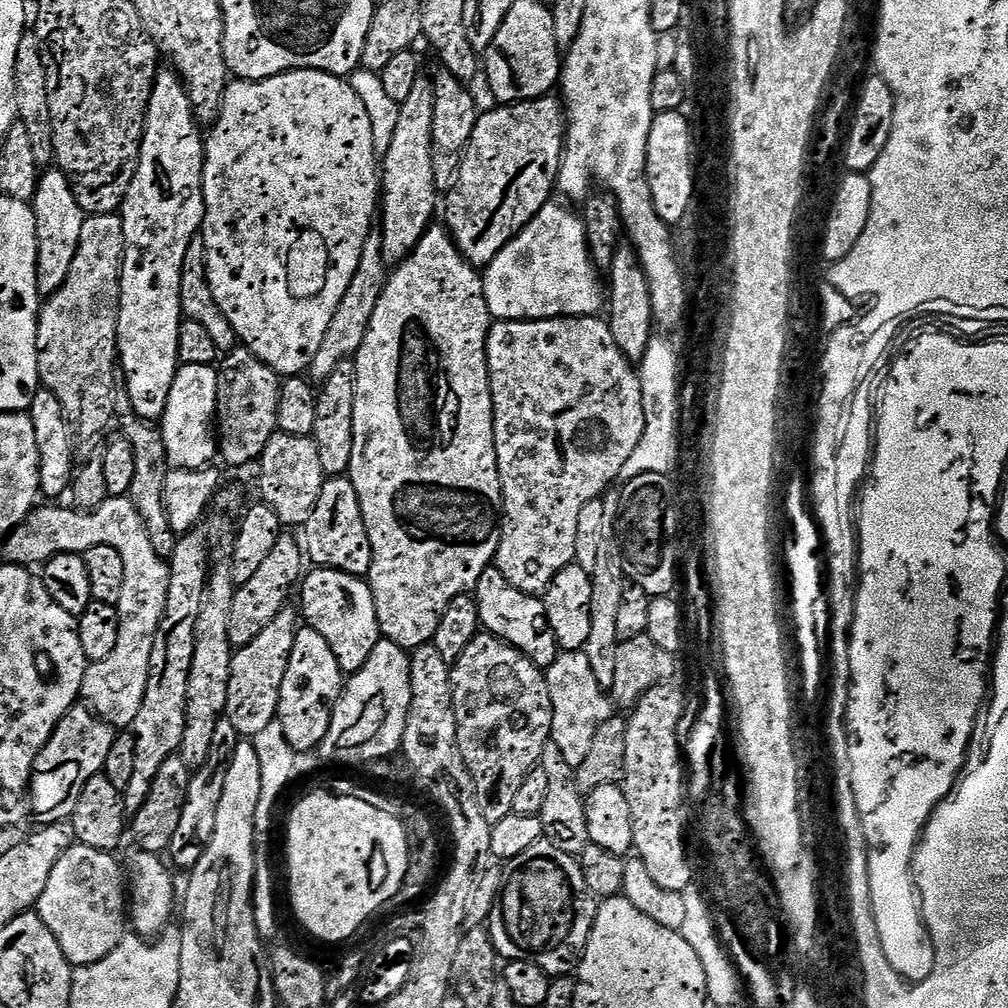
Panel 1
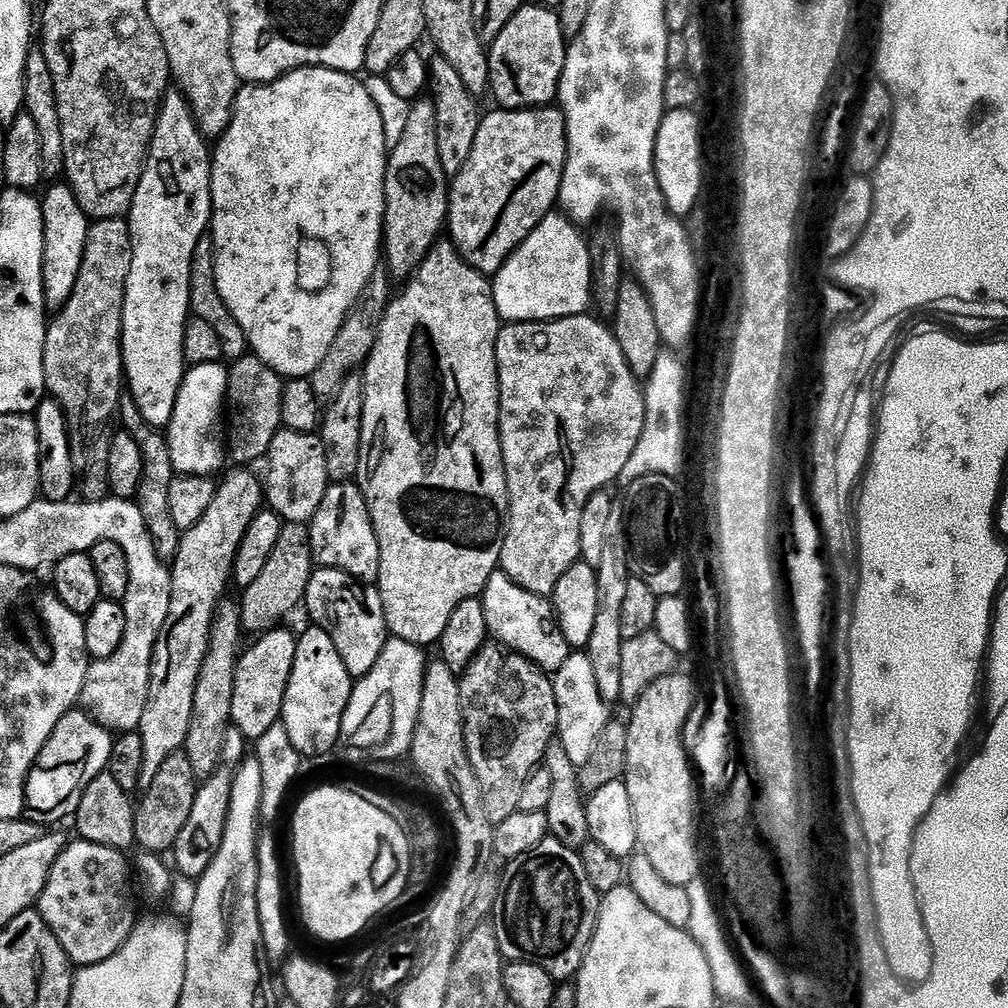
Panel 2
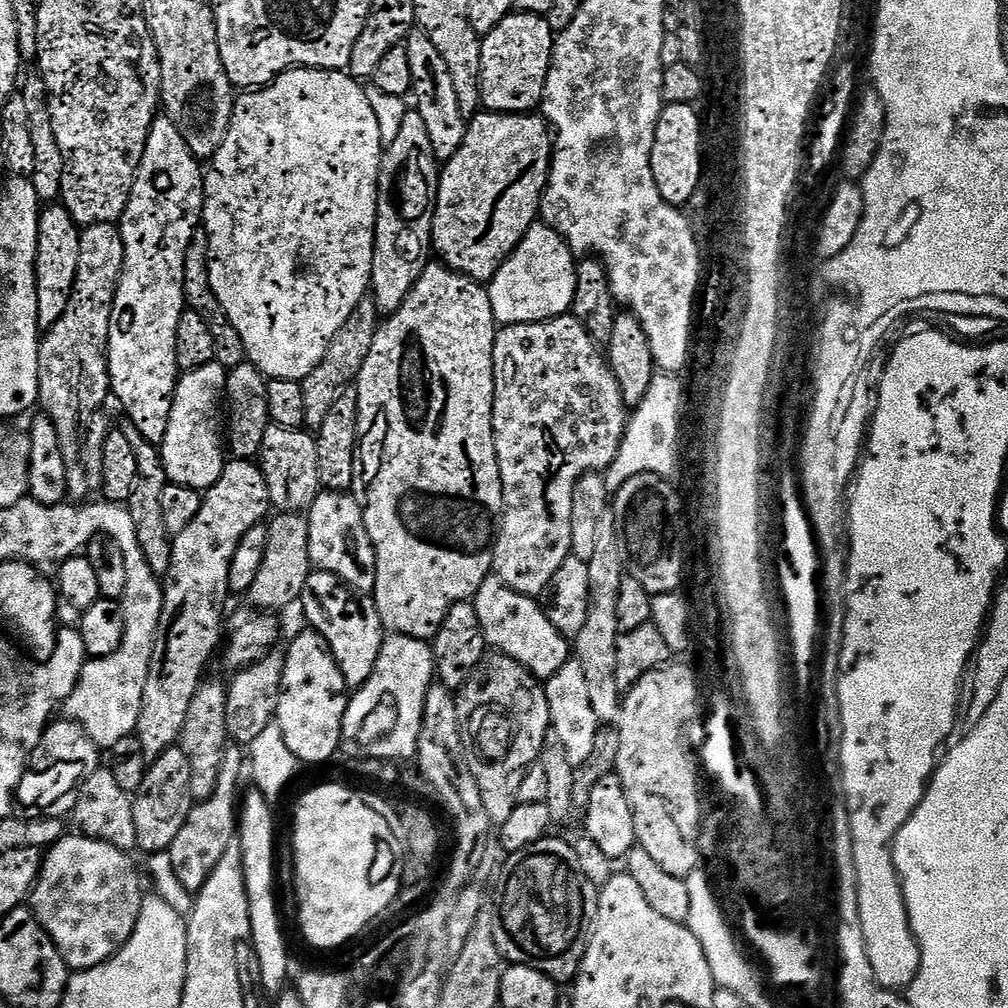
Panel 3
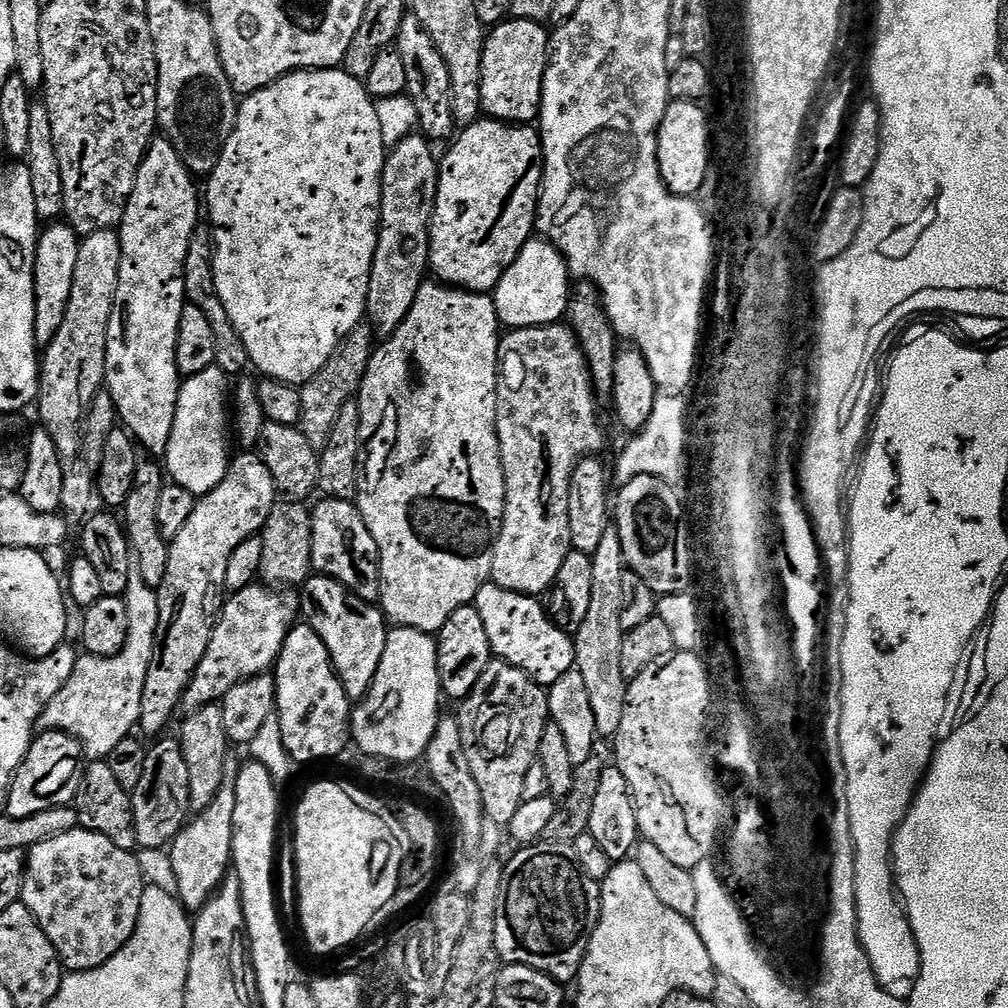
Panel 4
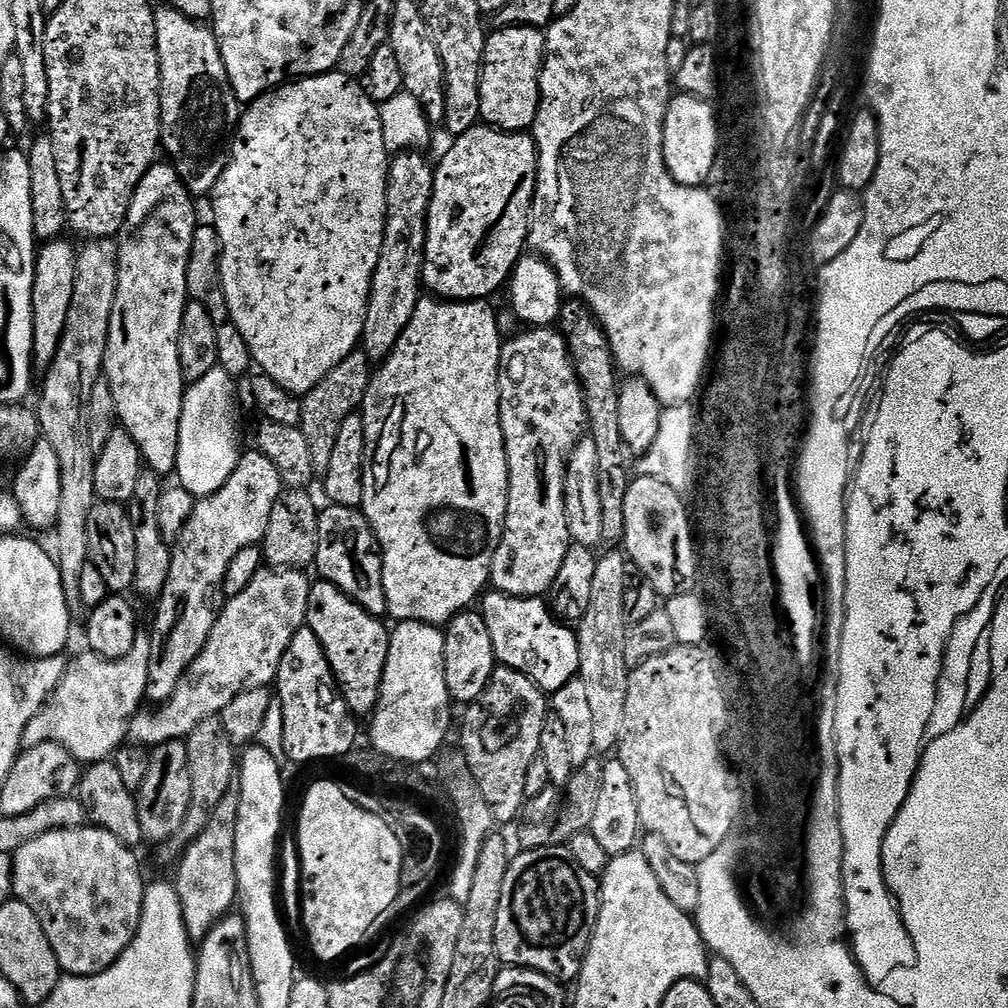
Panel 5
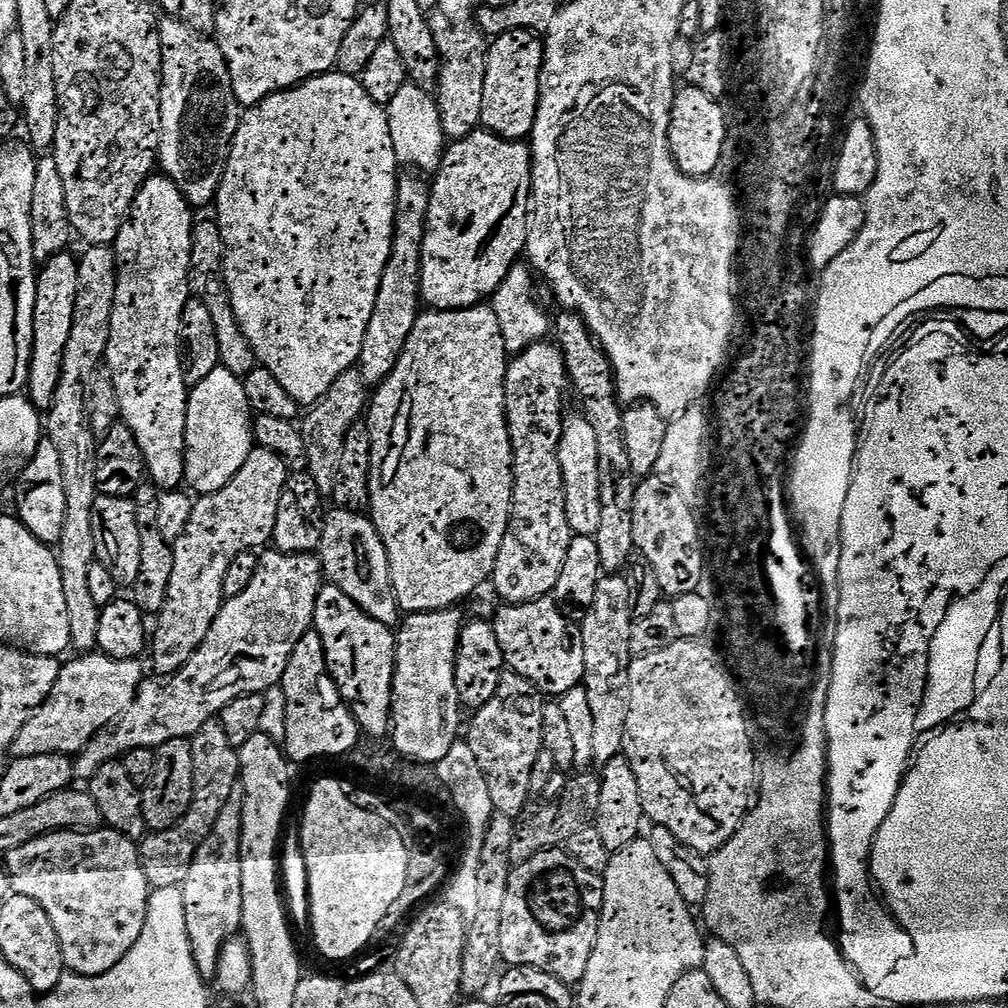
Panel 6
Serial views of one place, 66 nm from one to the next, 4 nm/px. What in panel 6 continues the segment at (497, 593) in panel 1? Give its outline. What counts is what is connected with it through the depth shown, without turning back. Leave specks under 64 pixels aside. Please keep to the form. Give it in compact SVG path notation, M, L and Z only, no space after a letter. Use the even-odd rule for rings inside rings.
M555 599L531 600L529 604L505 603L494 615L492 625L502 646L505 665L529 680L548 698L561 698L568 691L583 685L584 651L579 627L567 620Z

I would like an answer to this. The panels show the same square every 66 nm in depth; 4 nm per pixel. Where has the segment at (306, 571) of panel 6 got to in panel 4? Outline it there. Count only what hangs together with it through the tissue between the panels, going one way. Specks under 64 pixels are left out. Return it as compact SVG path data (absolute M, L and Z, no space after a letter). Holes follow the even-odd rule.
M257 582L241 592L231 593L221 607L210 646L184 692L183 711L189 714L207 704L215 704L230 694L234 686L265 675L280 657L282 646L300 615L300 597L292 590L277 590Z

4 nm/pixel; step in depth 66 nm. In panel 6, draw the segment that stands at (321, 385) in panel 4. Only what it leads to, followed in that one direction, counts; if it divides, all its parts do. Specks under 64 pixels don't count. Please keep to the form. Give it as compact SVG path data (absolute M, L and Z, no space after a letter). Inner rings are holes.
M352 369L342 374L337 382L318 403L314 404L301 419L300 429L303 434L304 464L308 475L314 478L320 495L328 498L336 489L337 472L340 469L342 448L345 446L347 431L359 423L367 409L370 390L362 378L359 369Z

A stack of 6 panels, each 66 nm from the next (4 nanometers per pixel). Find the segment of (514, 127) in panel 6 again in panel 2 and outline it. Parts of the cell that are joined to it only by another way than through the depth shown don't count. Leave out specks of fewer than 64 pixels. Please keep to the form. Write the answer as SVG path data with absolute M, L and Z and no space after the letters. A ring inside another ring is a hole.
M528 2L519 8L502 26L502 34L494 38L488 48L488 86L490 96L504 110L513 108L539 108L557 99L560 74L568 44L559 24L559 14L551 8L541 8L539 3Z

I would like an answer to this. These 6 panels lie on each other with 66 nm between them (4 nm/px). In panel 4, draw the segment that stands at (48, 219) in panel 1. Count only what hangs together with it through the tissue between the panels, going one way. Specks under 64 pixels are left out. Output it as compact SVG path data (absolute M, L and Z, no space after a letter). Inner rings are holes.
M52 222L39 233L34 262L34 338L37 345L47 346L58 326L66 318L66 306L70 302L70 290L74 286L74 266L78 263L81 237L67 222Z

